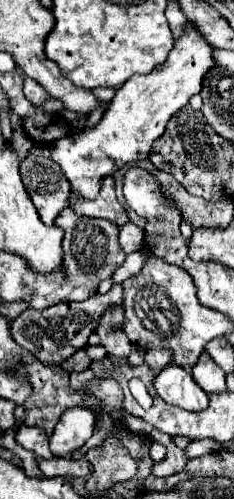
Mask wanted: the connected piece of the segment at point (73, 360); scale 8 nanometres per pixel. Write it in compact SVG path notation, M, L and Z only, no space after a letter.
M81 349L81 351L77 351L73 357L69 357L69 361L63 361L61 367L67 369L69 373L71 373L71 371L83 371L83 369L89 367L89 359L87 359L85 351Z

